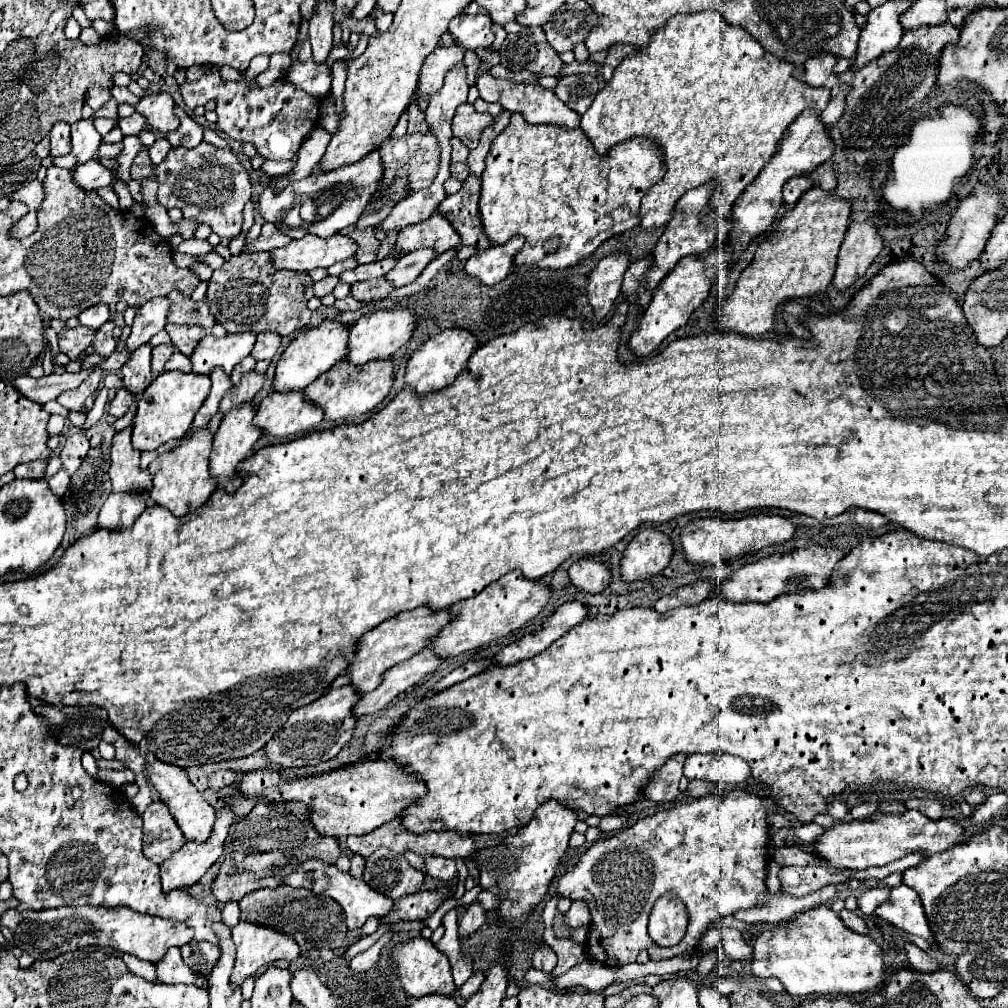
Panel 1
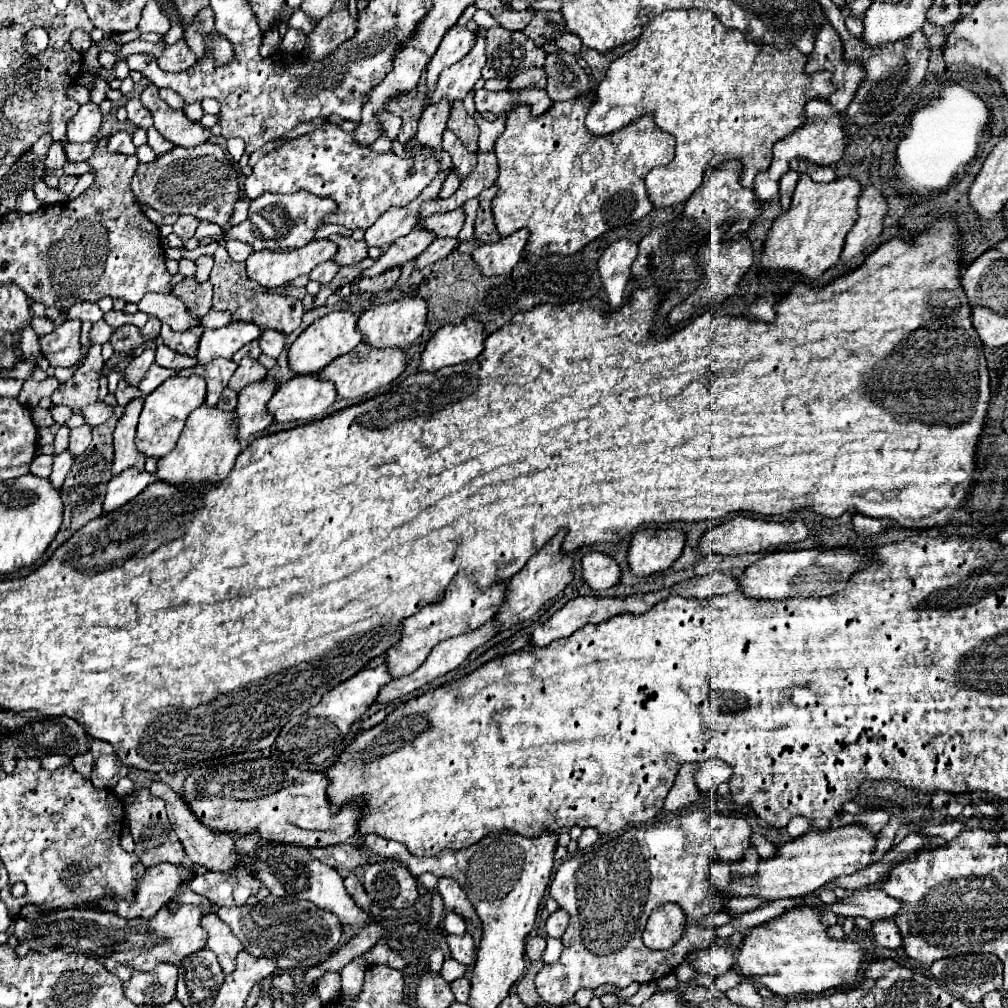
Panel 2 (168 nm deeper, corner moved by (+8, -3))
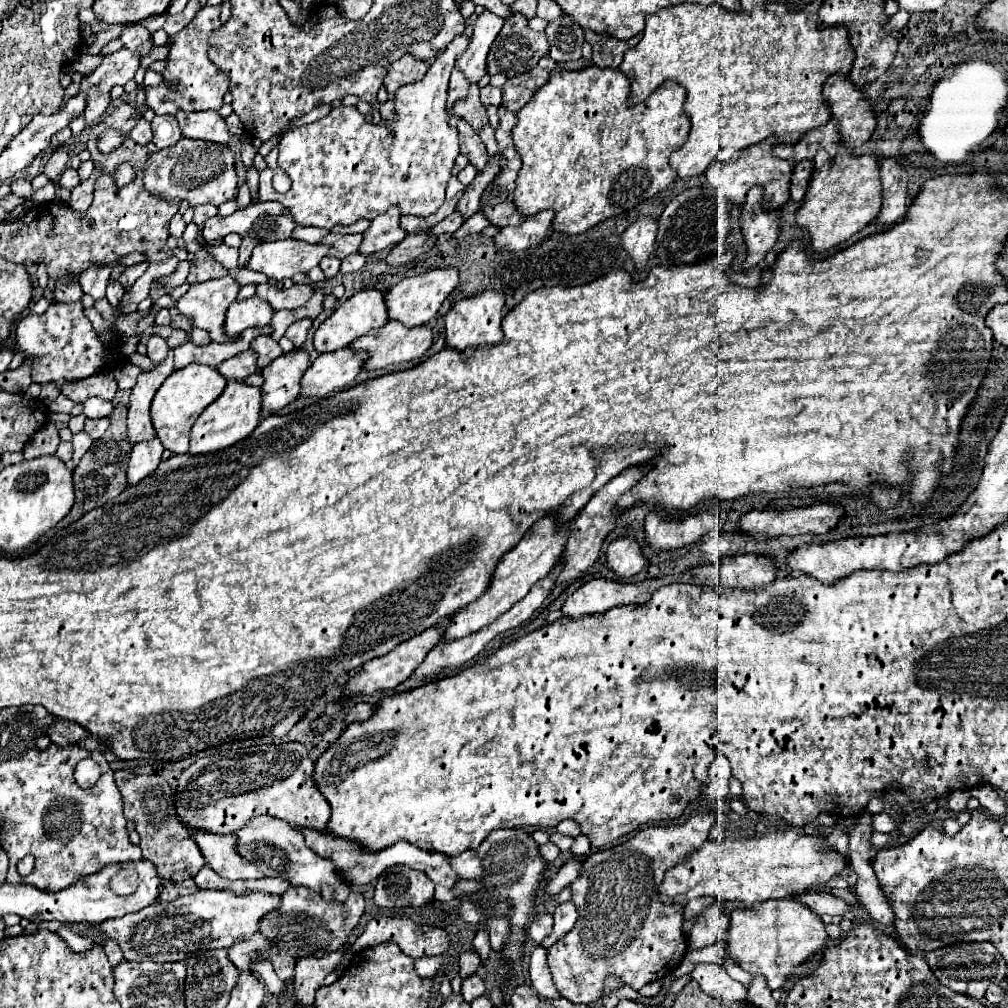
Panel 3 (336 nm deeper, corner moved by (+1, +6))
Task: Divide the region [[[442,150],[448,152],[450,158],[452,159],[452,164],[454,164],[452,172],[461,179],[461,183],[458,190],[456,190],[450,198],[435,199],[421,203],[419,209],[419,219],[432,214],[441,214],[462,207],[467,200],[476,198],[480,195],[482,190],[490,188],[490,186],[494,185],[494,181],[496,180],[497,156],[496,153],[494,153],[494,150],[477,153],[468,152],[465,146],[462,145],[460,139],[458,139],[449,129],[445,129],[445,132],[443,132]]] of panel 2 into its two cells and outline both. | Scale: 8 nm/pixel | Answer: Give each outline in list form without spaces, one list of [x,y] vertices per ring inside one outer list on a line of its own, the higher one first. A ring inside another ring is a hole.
[[[445,129],[443,132],[442,150],[448,152],[452,159],[452,164],[454,164],[452,172],[458,178],[464,179],[470,175],[476,164],[477,153],[468,152],[460,139],[449,129]]]
[[[494,150],[477,152],[476,164],[468,177],[461,179],[460,186],[450,198],[435,199],[421,203],[419,219],[441,214],[462,207],[467,200],[480,195],[482,190],[494,185],[497,177],[497,156]]]

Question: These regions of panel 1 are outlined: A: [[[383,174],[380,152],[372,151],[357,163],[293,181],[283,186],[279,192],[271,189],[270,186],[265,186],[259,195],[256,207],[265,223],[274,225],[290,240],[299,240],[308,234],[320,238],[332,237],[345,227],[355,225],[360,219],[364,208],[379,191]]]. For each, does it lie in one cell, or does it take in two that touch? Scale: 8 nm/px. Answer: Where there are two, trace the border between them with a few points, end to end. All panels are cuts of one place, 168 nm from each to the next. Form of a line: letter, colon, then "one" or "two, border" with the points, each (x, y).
A: one

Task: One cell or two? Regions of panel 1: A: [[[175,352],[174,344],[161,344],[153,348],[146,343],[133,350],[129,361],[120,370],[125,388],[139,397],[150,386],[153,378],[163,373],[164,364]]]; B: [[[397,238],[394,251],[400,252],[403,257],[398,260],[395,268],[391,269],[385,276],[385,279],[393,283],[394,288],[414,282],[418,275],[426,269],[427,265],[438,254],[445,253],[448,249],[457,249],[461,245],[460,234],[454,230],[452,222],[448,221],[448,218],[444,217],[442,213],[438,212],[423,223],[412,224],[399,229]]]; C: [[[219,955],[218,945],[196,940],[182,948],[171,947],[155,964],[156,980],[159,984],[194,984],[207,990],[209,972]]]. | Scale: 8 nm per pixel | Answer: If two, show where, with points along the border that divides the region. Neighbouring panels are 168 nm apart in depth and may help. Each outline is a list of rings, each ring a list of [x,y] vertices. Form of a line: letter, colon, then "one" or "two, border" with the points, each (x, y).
A: two, border (152, 347), (150, 367), (151, 373), (154, 376)
B: two, border (437, 254), (431, 247), (423, 247), (406, 252), (403, 255)
C: two, border (181, 948), (180, 956), (183, 962), (194, 973), (204, 979), (203, 985)

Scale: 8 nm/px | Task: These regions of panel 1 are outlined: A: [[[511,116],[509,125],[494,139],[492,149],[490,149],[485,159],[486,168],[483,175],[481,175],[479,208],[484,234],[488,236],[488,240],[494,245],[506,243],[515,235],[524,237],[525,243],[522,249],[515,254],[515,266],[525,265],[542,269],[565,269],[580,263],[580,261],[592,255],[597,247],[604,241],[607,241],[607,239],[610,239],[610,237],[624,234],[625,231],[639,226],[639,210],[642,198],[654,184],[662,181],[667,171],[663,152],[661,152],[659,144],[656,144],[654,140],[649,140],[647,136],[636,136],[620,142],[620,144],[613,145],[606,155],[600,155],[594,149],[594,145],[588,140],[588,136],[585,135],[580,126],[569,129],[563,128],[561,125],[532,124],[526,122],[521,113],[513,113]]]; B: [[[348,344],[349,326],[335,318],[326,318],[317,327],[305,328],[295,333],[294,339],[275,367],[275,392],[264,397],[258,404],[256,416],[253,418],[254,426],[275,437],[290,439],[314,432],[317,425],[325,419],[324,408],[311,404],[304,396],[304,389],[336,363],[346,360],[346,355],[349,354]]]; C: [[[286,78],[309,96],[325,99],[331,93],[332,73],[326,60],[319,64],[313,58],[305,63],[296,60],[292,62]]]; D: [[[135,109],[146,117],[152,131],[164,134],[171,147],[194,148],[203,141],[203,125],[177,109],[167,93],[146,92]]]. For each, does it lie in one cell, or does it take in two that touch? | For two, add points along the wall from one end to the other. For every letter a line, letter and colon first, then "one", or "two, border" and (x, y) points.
A: one
B: two, border (275, 391), (301, 390), (303, 392)
C: one
D: two, border (176, 108), (179, 127), (175, 131), (168, 131), (164, 134)

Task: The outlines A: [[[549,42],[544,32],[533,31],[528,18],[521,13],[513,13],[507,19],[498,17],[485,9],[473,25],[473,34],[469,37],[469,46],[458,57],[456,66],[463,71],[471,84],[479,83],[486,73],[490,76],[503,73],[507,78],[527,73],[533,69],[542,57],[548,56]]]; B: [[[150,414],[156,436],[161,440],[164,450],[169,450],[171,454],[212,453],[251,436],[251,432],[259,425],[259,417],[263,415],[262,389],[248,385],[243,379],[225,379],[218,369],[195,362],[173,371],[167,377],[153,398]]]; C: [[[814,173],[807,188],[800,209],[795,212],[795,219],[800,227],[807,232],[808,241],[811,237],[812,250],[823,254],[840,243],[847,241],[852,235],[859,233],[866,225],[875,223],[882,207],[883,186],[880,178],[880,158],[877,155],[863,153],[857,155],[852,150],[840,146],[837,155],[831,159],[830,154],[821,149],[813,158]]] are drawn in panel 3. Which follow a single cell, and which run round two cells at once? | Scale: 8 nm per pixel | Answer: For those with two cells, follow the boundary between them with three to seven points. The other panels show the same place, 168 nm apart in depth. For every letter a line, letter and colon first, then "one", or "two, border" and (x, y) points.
A: two, border (505, 19), (486, 55), (486, 72)
B: two, border (228, 380), (222, 392), (194, 421), (189, 434), (188, 452)
C: one

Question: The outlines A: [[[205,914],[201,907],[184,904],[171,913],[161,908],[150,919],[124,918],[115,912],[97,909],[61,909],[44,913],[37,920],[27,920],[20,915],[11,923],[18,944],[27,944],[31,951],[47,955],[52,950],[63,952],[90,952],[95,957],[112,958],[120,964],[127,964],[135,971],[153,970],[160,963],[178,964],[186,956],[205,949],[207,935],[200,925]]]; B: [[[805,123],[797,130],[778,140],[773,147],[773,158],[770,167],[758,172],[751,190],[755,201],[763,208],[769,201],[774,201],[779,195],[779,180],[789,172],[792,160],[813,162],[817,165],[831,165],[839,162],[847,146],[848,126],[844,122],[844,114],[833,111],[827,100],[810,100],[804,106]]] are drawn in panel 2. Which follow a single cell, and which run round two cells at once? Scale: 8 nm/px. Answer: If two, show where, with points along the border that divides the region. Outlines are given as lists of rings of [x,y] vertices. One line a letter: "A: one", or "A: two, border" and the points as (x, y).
A: one
B: one

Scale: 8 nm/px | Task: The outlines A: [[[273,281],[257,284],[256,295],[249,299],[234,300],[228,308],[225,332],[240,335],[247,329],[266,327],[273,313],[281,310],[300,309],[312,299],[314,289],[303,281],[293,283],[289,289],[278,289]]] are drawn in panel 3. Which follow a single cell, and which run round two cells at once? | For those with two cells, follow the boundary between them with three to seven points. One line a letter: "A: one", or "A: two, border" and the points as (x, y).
A: two, border (256, 296), (263, 298), (274, 311)

